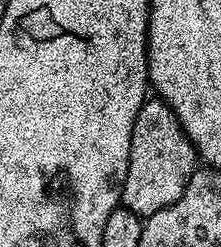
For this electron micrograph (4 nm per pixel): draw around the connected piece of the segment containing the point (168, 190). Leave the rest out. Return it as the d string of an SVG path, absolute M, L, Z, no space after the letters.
M148 97L143 100L141 109L137 113L137 121L133 121L133 133L129 145L129 169L125 173L123 182L122 206L128 207L132 213L146 217L173 205L181 193L185 193L189 177L197 169L195 148L181 129L177 117L169 109L169 105L158 97Z

